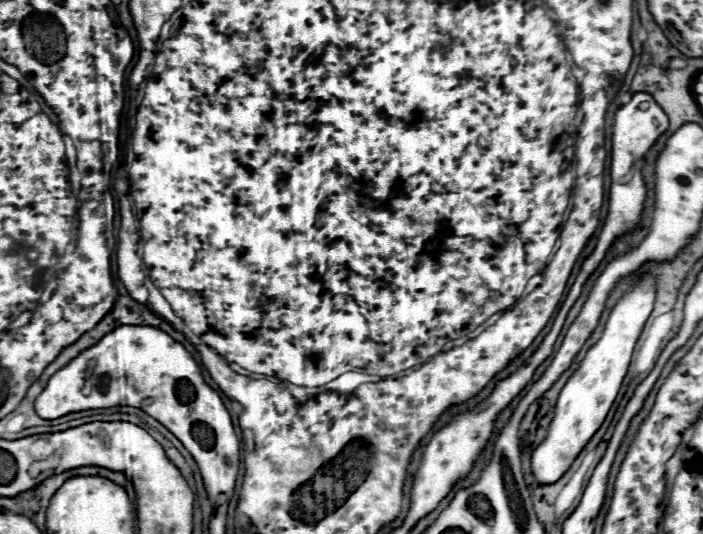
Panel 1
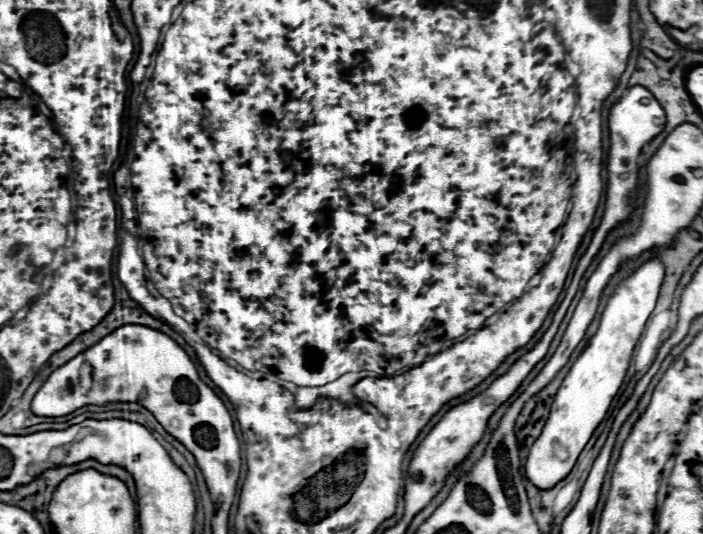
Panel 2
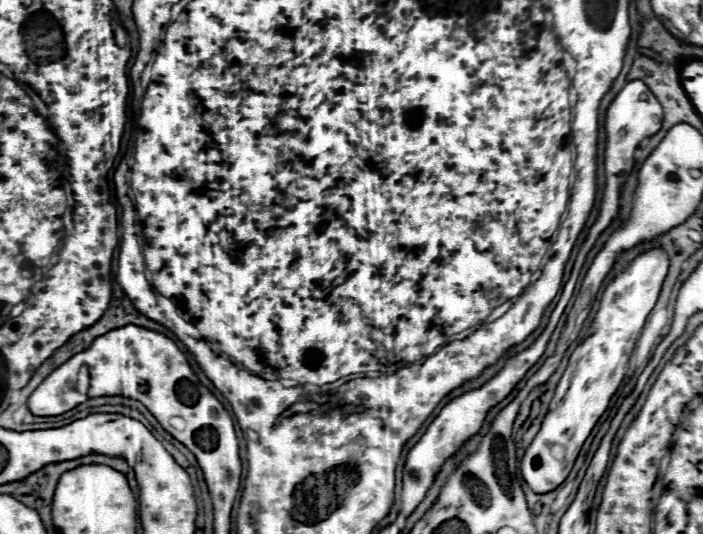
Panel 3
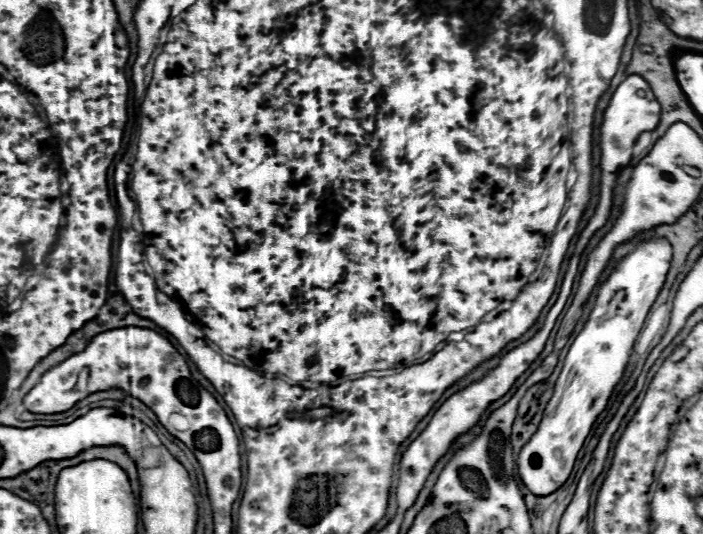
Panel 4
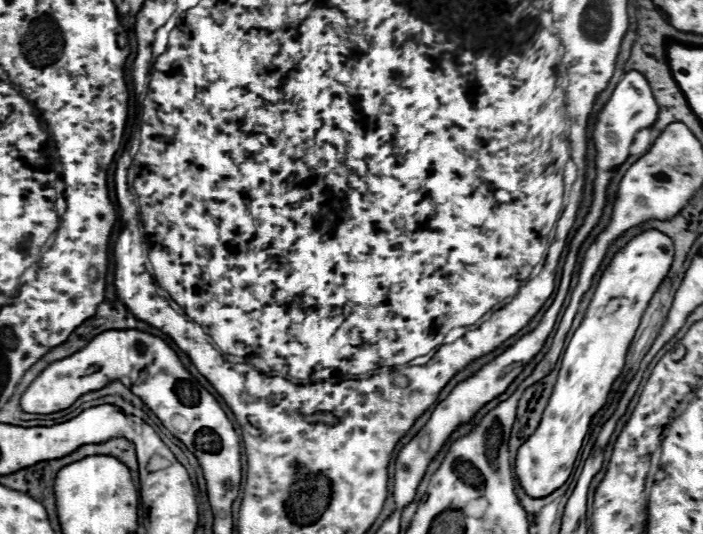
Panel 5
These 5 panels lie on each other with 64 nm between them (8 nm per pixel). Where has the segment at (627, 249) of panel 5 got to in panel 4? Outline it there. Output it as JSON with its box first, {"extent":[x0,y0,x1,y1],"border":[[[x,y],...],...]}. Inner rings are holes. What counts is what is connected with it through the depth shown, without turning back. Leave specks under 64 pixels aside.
{"extent":[518,238,672,494],"border":[[[666,238],[642,240],[632,250],[632,254],[626,254],[616,264],[616,268],[598,288],[596,304],[566,354],[564,368],[544,410],[542,424],[538,432],[526,442],[518,458],[518,476],[532,494],[552,494],[568,480],[594,420],[606,408],[614,386],[624,374],[634,340],[642,328],[646,312],[662,288],[670,260],[672,246]]]}

